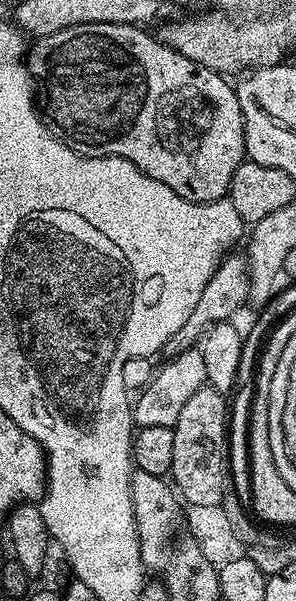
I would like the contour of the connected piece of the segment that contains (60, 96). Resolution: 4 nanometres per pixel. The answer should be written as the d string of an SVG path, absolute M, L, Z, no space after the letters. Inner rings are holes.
M85 23L77 27L65 27L65 31L57 31L48 37L40 37L29 49L29 72L31 80L37 86L37 109L47 129L65 147L69 147L82 157L120 157L133 163L142 173L157 179L157 183L165 183L169 191L177 191L181 199L190 201L221 201L230 194L233 171L243 160L245 147L245 131L243 130L243 112L241 103L235 94L235 85L224 74L213 71L209 67L201 67L201 63L193 63L193 59L185 59L175 49L169 48L158 36L150 37L146 28L137 25L118 25L117 23ZM83 56L80 73L67 69L67 57Z

